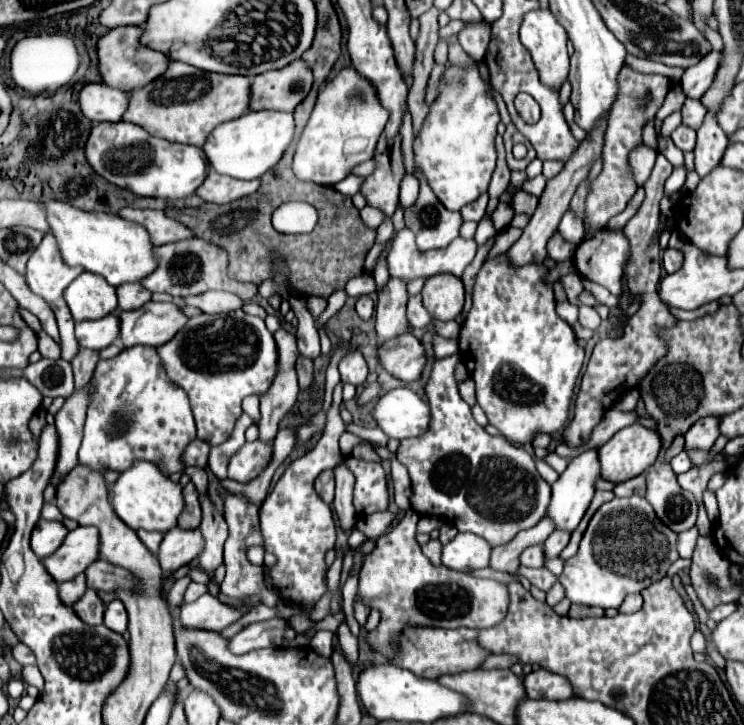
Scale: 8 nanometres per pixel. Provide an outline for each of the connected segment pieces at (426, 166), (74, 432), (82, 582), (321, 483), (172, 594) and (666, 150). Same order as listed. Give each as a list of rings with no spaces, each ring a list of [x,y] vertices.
[[[448,64],[440,96],[434,100],[420,138],[414,142],[414,160],[422,168],[430,188],[448,210],[460,210],[488,190],[496,166],[496,126],[500,122],[494,100],[482,82],[478,68],[456,68]]]
[[[88,388],[74,392],[66,398],[66,404],[56,414],[56,430],[58,430],[58,458],[50,484],[58,486],[64,476],[76,466],[78,448],[82,442],[82,430],[88,408]]]
[[[80,574],[80,576],[74,576],[72,580],[66,580],[66,582],[60,582],[60,598],[64,604],[74,604],[86,590],[86,576]]]
[[[324,470],[318,478],[316,478],[316,492],[320,494],[320,498],[330,504],[332,498],[334,498],[334,474],[332,470]]]
[[[184,576],[184,578],[180,578],[170,590],[168,590],[168,602],[170,602],[170,606],[172,608],[176,608],[176,606],[180,606],[180,602],[182,602],[182,596],[184,596],[184,590],[186,590],[186,586],[190,584],[190,578],[188,576]]]
[[[658,136],[658,152],[662,152],[662,154],[670,160],[670,164],[672,164],[674,168],[680,168],[680,166],[684,164],[684,154],[682,154],[682,150],[678,150],[670,140],[664,142],[660,136]]]

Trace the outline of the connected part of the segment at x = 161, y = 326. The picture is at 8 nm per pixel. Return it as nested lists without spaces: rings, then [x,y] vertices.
[[[148,302],[138,310],[130,310],[130,312],[116,312],[118,320],[120,320],[120,338],[124,348],[142,344],[142,346],[162,346],[164,342],[172,340],[172,336],[186,324],[186,316],[178,310],[178,306],[174,302]]]

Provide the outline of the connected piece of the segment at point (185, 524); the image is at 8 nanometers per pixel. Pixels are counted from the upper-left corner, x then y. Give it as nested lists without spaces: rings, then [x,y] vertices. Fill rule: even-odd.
[[[188,482],[184,486],[184,510],[178,518],[178,528],[194,530],[194,528],[200,526],[200,518],[202,518],[202,510],[200,510],[196,488],[194,488],[192,482]]]

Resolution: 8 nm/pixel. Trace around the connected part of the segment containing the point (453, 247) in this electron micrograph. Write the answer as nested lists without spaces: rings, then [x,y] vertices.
[[[404,228],[402,232],[398,232],[394,244],[392,244],[392,250],[386,258],[386,264],[388,264],[388,274],[390,278],[398,278],[398,280],[406,280],[412,282],[416,278],[430,278],[434,274],[442,274],[442,272],[448,272],[448,274],[454,274],[456,278],[462,279],[462,274],[466,270],[466,266],[474,260],[476,256],[476,242],[474,240],[464,240],[464,238],[456,238],[448,248],[442,248],[442,250],[428,250],[428,252],[422,252],[416,248],[414,244],[414,234]]]

